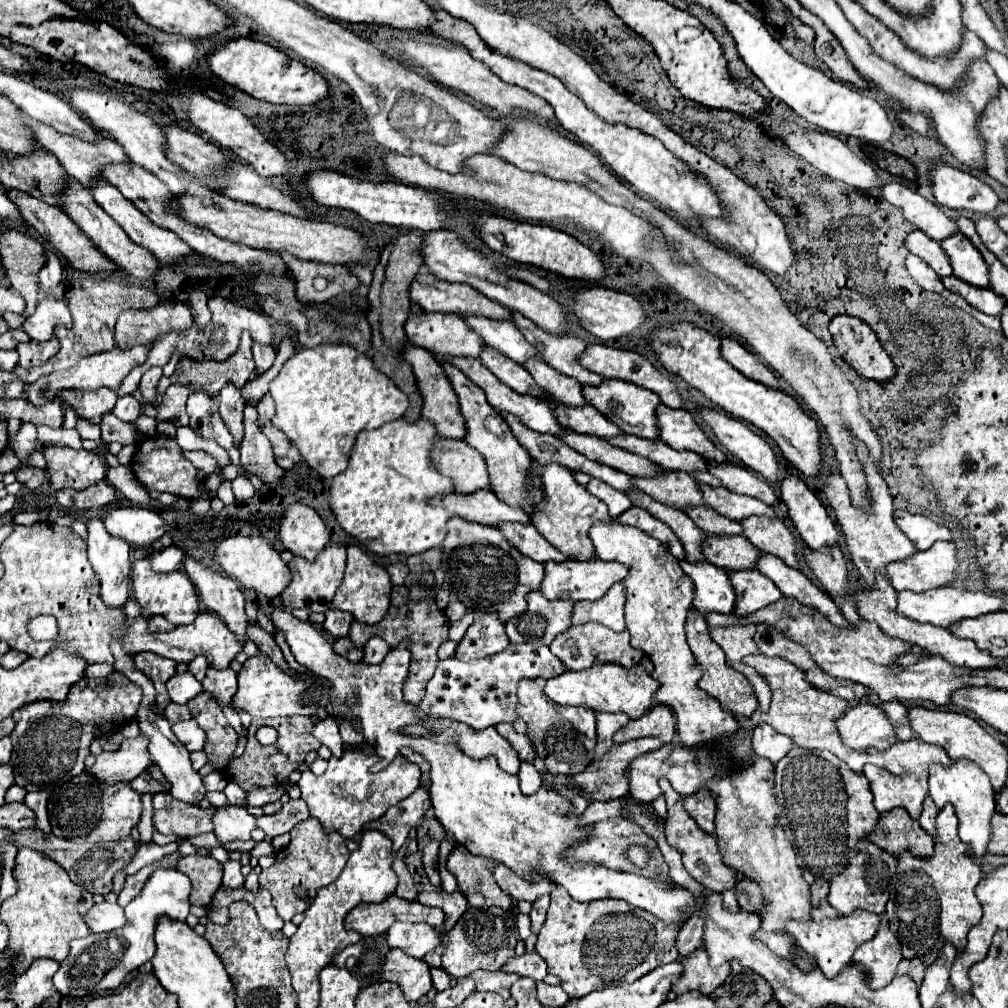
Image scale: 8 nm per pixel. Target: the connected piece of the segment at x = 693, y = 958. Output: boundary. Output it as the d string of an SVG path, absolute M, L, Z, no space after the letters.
M702 948L690 954L684 960L684 970L676 982L672 982L674 994L684 994L690 990L698 990L702 994L714 992L730 974L730 964L722 964L720 968L710 968L708 956Z

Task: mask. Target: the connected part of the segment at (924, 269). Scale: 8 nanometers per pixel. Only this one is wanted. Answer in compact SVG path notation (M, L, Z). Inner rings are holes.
M908 254L908 256L906 256L906 270L910 272L912 280L914 280L918 286L922 286L924 290L942 294L942 296L944 296L946 300L950 300L950 302L956 302L956 300L958 300L958 294L946 290L944 284L942 284L942 280L940 280L940 276L938 276L928 264L924 264L924 260L918 260L914 254Z

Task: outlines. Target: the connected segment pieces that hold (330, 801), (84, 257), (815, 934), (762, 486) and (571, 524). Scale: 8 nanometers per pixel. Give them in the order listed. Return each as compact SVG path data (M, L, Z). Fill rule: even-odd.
M346 750L342 758L330 758L328 768L322 776L312 774L310 770L302 772L298 782L302 790L302 800L308 804L310 816L318 818L326 832L340 832L344 838L354 838L366 822L378 820L384 812L408 798L420 786L420 768L398 755L390 765L372 774L368 770L368 754L362 750Z
M10 190L10 196L12 200L18 204L24 220L38 232L42 234L42 238L56 250L60 252L72 268L80 270L80 272L88 272L88 274L96 274L96 272L116 272L118 266L108 258L104 256L102 252L98 252L98 248L88 240L88 236L84 236L84 232L66 216L66 212L54 208L54 206L48 206L48 204L42 204L42 200L34 200L32 196L26 196L24 192L18 192L18 190Z
M854 910L850 916L838 916L834 920L822 920L822 922L798 922L798 920L788 920L786 930L796 938L796 944L814 956L818 968L824 972L826 978L834 978L850 960L854 950L870 940L876 930L878 930L880 916L866 912L866 910Z
M708 462L708 472L716 476L724 488L736 494L746 494L752 498L762 500L764 504L772 506L776 496L770 488L770 484L758 476L754 476L748 468L732 464L732 462Z
M532 462L532 472L542 478L542 486L544 486L544 502L540 502L538 510L532 514L532 524L552 546L568 554L572 560L592 560L596 552L588 532L594 524L612 522L606 504L596 496L592 496L590 492L586 492L586 488L578 486L572 472L568 468L562 468L560 464L542 466L538 462Z

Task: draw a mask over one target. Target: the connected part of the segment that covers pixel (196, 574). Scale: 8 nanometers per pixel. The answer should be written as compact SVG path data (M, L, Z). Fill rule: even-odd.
M186 558L184 568L194 582L194 586L200 592L202 602L206 604L208 610L214 610L228 630L240 640L246 642L246 628L248 628L248 616L244 612L244 596L234 580L228 580L206 566L200 566L198 562Z

